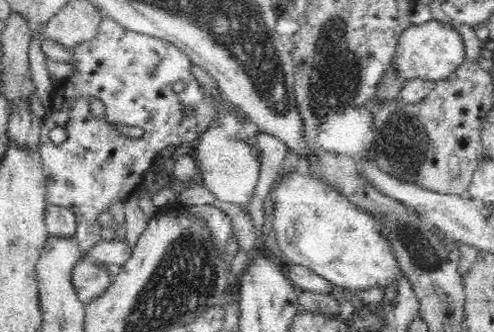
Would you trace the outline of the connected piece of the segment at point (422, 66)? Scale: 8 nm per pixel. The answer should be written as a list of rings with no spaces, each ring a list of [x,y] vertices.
[[[432,19],[424,24],[409,26],[400,33],[391,64],[407,81],[412,78],[424,78],[436,83],[448,78],[464,61],[465,46],[456,27]]]

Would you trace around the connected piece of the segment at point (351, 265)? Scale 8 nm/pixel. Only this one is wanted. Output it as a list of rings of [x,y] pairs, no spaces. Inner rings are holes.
[[[299,167],[296,171],[279,176],[272,184],[269,196],[273,201],[274,214],[270,242],[279,246],[285,263],[305,266],[334,286],[356,291],[368,290],[373,286],[390,287],[398,277],[403,276],[387,238],[381,233],[383,224],[373,216],[358,210],[353,202],[323,180],[318,180]]]

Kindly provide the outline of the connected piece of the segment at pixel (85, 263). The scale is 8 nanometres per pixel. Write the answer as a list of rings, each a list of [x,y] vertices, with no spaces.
[[[81,258],[72,271],[72,282],[78,299],[87,306],[92,299],[102,296],[111,285],[112,276],[105,267],[92,262],[89,258]]]

